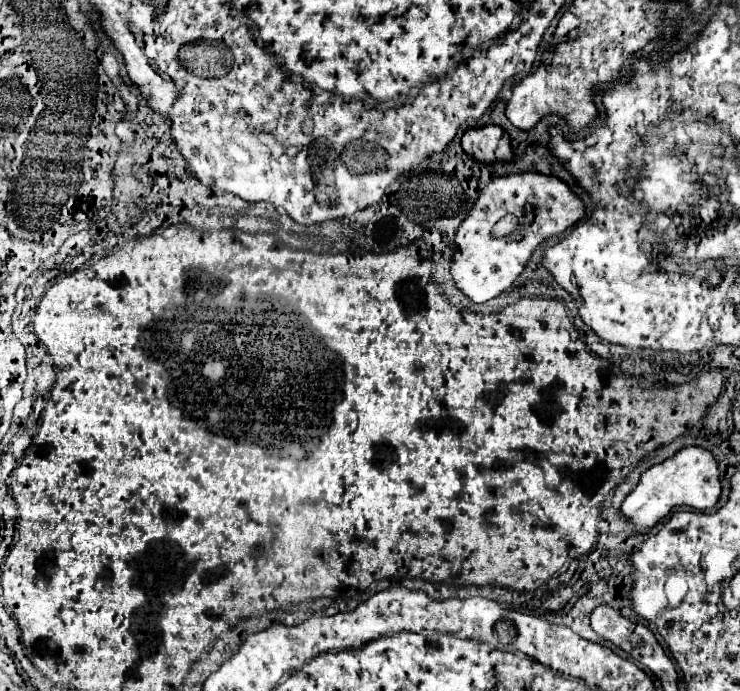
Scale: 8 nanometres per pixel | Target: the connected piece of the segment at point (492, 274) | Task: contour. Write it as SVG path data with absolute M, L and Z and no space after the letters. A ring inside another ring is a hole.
M518 173L518 175L494 177L484 187L484 191L472 205L466 219L456 229L456 237L452 243L452 251L454 251L452 267L450 267L454 285L472 303L486 303L498 297L524 271L532 251L546 237L566 231L570 225L574 225L582 217L584 217L582 201L558 177L540 175L540 173ZM506 213L518 215L522 223L516 235L494 237L492 227Z

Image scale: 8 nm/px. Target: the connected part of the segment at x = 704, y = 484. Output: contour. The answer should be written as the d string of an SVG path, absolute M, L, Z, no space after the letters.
M686 447L678 451L672 459L666 459L664 463L650 467L642 475L638 487L624 499L620 509L622 509L622 515L630 523L634 523L634 533L640 535L640 533L648 533L676 505L678 507L686 505L686 507L704 511L718 503L720 493L722 493L720 471L716 467L712 453L702 447Z

